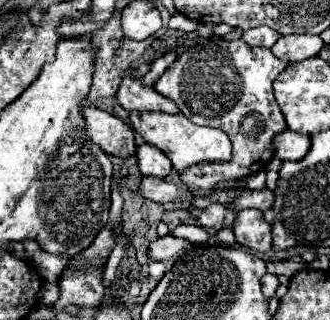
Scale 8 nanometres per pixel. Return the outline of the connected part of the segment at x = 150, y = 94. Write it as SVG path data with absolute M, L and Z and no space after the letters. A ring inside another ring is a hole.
M131 70L125 72L121 88L117 92L117 102L125 110L137 110L137 112L167 112L167 114L179 114L177 104L157 94L153 88L145 88L141 80L131 80Z

